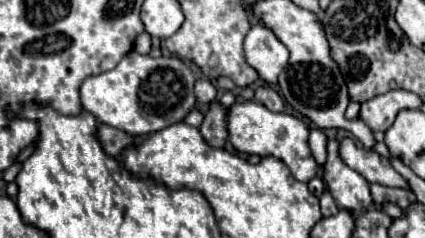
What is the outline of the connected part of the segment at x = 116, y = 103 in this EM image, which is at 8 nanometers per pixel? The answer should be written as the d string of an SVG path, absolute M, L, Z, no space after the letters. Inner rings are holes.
M129 52L113 70L89 76L81 84L81 104L101 124L133 136L147 136L187 116L195 106L195 76L179 58L151 58Z

